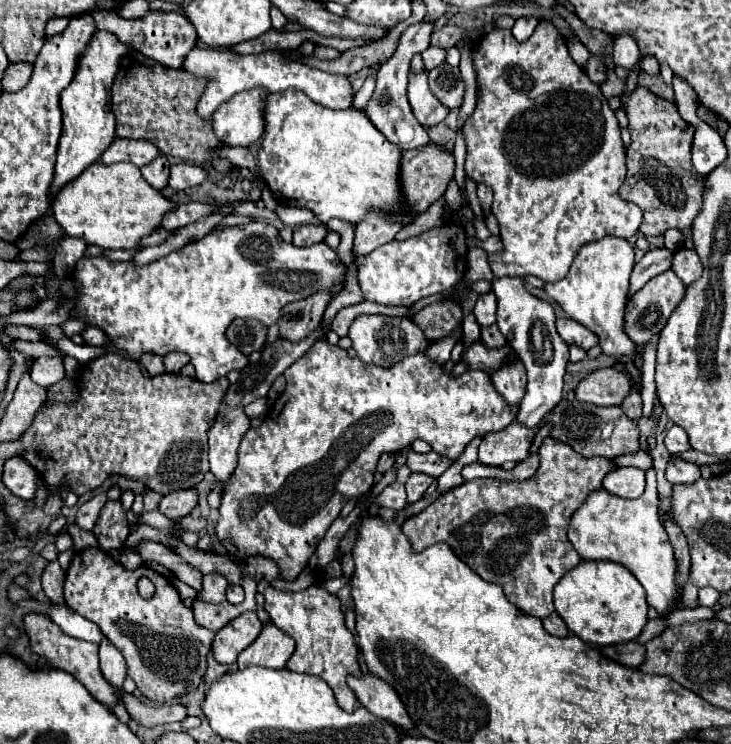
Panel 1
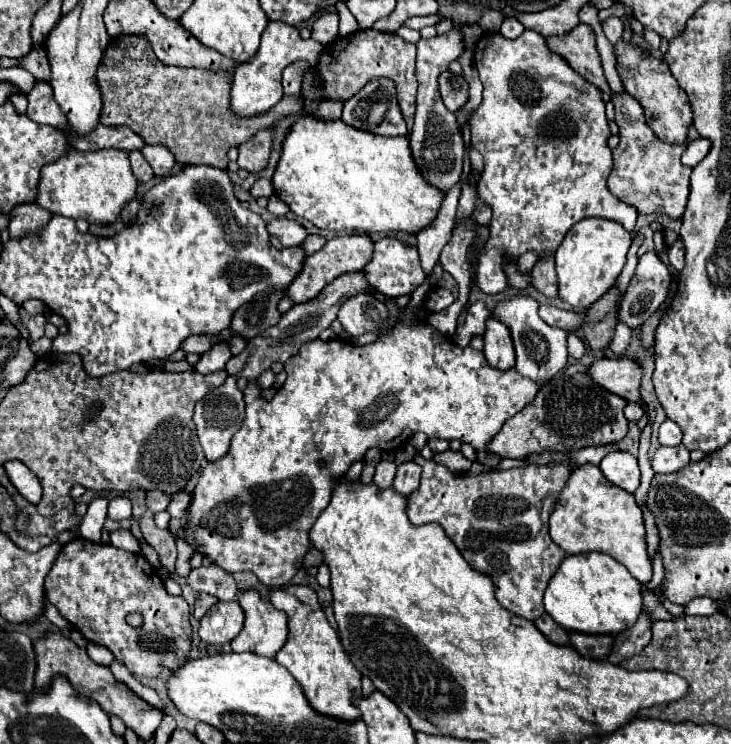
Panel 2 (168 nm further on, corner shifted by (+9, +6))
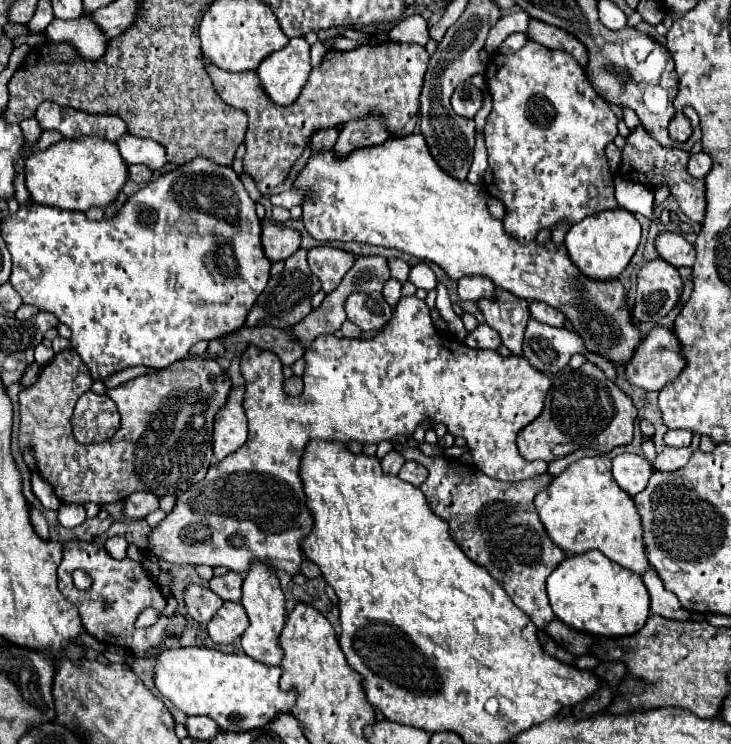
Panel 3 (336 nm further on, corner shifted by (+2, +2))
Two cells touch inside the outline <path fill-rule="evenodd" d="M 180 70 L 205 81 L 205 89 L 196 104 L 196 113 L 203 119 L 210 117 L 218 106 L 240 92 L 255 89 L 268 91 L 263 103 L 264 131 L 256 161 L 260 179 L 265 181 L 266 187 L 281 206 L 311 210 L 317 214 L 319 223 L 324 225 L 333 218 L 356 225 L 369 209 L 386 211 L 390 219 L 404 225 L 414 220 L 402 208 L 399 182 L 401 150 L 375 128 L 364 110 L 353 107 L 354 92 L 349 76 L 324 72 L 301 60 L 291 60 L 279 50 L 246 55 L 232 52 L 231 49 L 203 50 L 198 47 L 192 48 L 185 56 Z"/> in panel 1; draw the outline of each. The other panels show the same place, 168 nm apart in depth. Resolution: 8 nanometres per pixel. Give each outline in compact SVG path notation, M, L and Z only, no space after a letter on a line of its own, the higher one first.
M194 47L185 56L181 69L205 81L205 89L196 104L196 113L203 119L210 117L218 106L233 98L240 92L264 89L268 93L300 90L310 100L333 110L348 110L353 107L354 92L349 76L324 72L301 60L287 58L282 51L266 50L260 54L239 54L231 49L217 50Z
M285 90L285 92L268 93L263 103L262 117L264 121L264 131L262 133L261 144L256 156L258 161L258 170L260 179L265 181L266 187L271 190L272 196L275 197L278 204L281 206L290 206L293 208L305 208L315 212L318 216L319 223L326 225L327 222L333 218L346 220L352 225L358 224L363 220L363 217L368 213L369 209L379 209L389 213L390 219L400 221L404 225L412 223L414 217L408 217L402 208L402 194L399 182L401 150L398 146L389 142L377 128L369 121L369 116L364 110L355 109L355 107L348 108L348 110L333 110L325 108L321 104L317 104L310 100L304 92L300 90Z

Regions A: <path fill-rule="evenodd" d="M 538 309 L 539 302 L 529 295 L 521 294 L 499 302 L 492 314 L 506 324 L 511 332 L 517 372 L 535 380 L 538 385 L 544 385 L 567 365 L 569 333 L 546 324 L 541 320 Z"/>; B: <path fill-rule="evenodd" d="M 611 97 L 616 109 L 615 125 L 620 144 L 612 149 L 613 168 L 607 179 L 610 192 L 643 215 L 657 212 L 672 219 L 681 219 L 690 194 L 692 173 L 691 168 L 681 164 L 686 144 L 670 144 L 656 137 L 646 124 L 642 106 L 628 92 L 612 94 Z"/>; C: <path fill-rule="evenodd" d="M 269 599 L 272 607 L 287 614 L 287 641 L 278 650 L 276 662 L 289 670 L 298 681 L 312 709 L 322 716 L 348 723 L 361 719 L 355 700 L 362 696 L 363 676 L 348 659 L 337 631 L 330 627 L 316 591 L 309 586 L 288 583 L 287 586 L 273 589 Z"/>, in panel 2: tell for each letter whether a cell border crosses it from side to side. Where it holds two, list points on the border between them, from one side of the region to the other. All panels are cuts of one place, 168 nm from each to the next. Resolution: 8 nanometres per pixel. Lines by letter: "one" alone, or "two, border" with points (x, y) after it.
A: one
B: one
C: one

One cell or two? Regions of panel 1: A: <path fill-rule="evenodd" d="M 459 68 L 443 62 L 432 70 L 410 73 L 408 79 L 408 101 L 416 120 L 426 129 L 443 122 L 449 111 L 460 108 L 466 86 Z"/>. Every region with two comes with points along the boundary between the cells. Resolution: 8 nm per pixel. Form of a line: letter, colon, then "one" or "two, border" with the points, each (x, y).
A: two, border (427, 71), (428, 88), (449, 110)

